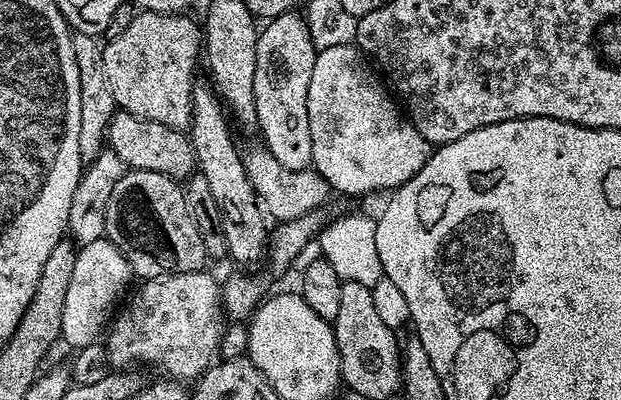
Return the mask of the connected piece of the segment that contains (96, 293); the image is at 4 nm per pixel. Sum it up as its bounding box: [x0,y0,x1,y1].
[61,236,133,350]

